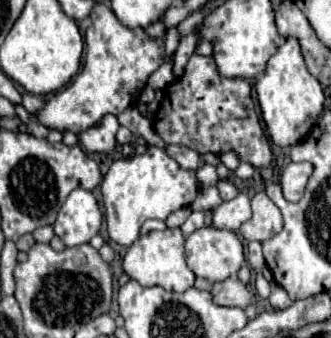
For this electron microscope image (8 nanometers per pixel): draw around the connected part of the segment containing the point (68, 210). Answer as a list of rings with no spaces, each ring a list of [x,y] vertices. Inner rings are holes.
[[[76,188],[62,204],[54,222],[56,236],[66,246],[78,246],[90,242],[102,226],[102,212],[92,192]]]

